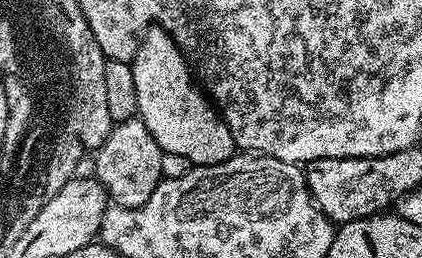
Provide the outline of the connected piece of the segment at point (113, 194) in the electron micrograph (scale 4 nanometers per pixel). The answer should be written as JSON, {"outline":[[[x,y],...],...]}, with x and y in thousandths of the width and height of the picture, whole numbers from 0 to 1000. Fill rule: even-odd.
{"outline":[[[322,453],[294,477],[265,488],[249,562],[223,589],[225,659],[220,678],[244,713],[261,783],[277,802],[332,802],[353,779],[363,733],[372,733],[377,698],[389,690],[386,616],[391,589],[372,562],[363,516]]]}

